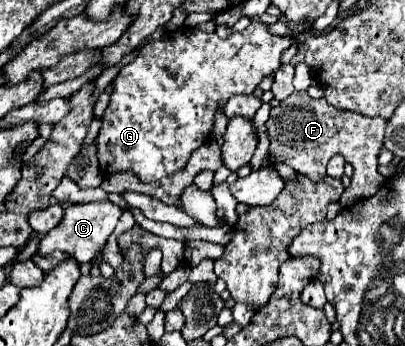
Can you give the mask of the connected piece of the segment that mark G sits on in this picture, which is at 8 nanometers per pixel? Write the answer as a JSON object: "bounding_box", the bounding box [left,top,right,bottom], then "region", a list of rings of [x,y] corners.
{"bounding_box":[98,21,292,183],"region":[[[254,21],[244,31],[234,31],[226,39],[220,39],[216,33],[180,27],[176,31],[166,31],[160,39],[148,43],[114,79],[114,93],[98,133],[98,161],[102,173],[112,175],[118,171],[134,171],[140,181],[150,183],[184,169],[192,151],[212,137],[216,105],[224,105],[228,97],[236,93],[252,93],[264,75],[270,75],[280,67],[280,57],[292,43],[292,35],[272,35],[266,23]]]}

